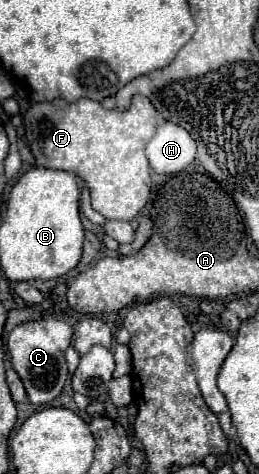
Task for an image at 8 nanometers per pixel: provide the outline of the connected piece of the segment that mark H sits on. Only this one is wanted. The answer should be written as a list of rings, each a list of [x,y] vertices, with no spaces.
[[[165,121],[147,143],[145,155],[155,173],[171,175],[187,169],[195,159],[195,151],[197,145],[193,137],[181,125]]]

